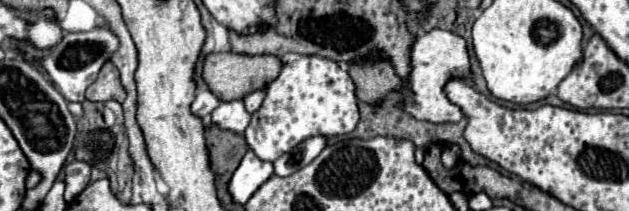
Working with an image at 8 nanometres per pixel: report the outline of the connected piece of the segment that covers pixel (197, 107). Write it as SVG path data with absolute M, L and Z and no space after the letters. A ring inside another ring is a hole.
M201 90L197 94L197 98L193 100L193 104L191 104L191 112L195 116L201 116L203 118L203 116L211 114L219 104L221 104L221 100L211 90Z

